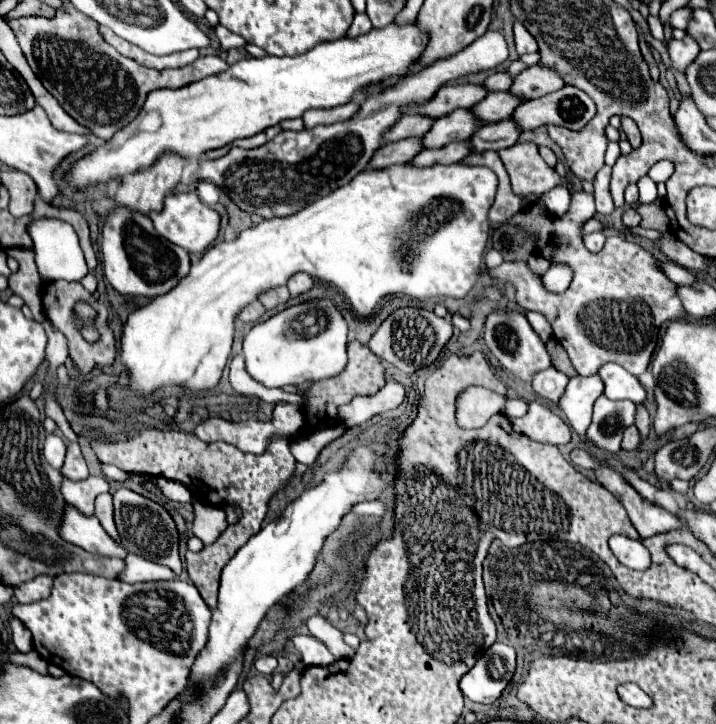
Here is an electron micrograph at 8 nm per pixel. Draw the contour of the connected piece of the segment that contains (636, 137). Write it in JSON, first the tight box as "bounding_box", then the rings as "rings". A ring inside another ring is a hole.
{"bounding_box":[622,118,642,148],"rings":[[[622,118],[622,130],[624,130],[624,134],[626,134],[628,142],[632,144],[632,148],[638,148],[638,146],[642,144],[640,130],[638,130],[638,126],[636,126],[630,118]]]}

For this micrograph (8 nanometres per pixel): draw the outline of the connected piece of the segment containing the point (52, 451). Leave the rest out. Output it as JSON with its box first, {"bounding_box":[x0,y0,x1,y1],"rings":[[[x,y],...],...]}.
{"bounding_box":[44,434,66,468],"rings":[[[48,434],[46,436],[46,444],[44,444],[44,454],[46,460],[54,466],[54,468],[62,468],[64,464],[64,454],[66,454],[66,444],[62,442],[62,438],[58,438],[56,434]]]}

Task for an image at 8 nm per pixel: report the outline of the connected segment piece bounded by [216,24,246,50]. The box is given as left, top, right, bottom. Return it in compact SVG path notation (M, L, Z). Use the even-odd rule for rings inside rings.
M218 24L218 28L216 28L216 32L218 32L218 40L220 40L222 50L230 50L230 48L244 48L244 46L246 46L246 40L244 40L242 36L238 36L238 34L230 32L228 28L224 28L224 26L220 26L220 24Z

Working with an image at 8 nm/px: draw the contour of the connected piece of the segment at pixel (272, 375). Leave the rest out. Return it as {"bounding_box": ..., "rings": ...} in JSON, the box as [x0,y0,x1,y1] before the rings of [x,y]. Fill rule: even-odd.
{"bounding_box":[244,298,348,388],"rings":[[[322,298],[322,300],[310,300],[304,304],[290,306],[282,312],[270,316],[268,320],[258,322],[246,334],[246,338],[244,338],[246,370],[256,382],[260,382],[268,388],[280,388],[286,384],[300,386],[300,384],[338,376],[346,368],[346,362],[348,362],[346,360],[346,334],[348,334],[348,324],[332,300]],[[308,310],[314,310],[314,314],[326,318],[324,330],[320,330],[316,336],[298,334],[292,328],[292,322],[300,314],[306,314]]]}

